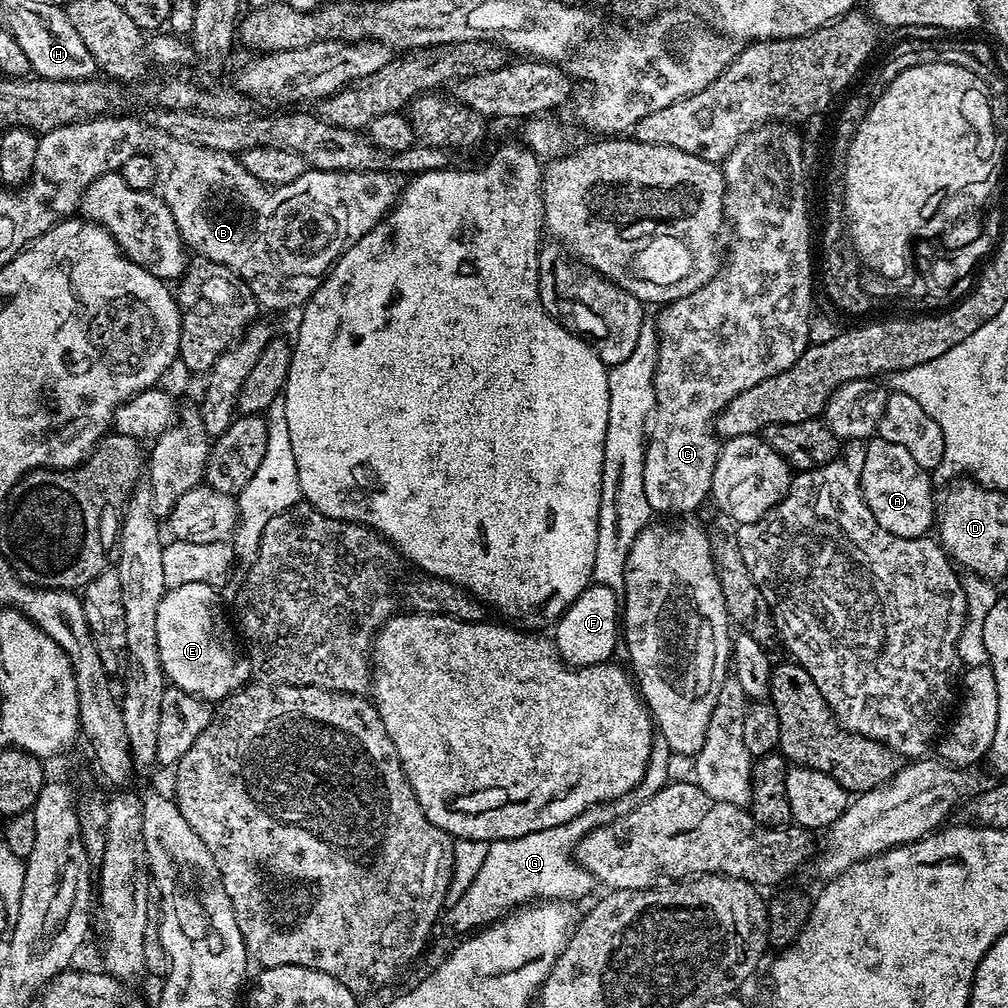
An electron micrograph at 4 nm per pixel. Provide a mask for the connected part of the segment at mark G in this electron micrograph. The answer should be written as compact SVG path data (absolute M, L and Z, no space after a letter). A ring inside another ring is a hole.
M596 804L558 827L534 831L522 838L491 841L480 871L462 897L443 911L441 925L452 934L464 936L492 923L501 913L537 898L569 902L584 897L596 881L574 859L577 842L588 832L614 820L613 816L604 816L604 804Z

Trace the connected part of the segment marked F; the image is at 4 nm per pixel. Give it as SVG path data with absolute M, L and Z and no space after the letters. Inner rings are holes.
M595 582L588 585L554 625L554 643L564 663L573 668L607 664L622 640L622 600L617 589Z

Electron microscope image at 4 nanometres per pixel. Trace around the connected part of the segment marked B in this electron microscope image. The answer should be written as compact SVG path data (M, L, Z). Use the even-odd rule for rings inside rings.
M154 127L152 132L136 132L136 136L140 136L140 148L136 148L136 151L140 155L152 157L155 162L156 184L159 193L166 204L170 206L170 212L174 215L175 225L178 226L180 236L183 237L185 243L191 249L193 247L198 250L197 253L207 261L222 264L231 269L251 290L257 303L270 310L286 310L294 306L298 308L306 304L309 297L316 292L329 269L339 260L341 254L349 249L354 242L362 239L377 222L387 216L391 208L395 206L402 191L402 184L399 184L388 170L352 172L344 170L324 171L310 168L294 179L293 182L284 184L264 183L242 166L237 155L178 140L178 138L170 136L162 129L160 129L160 136L156 136L157 130L158 128Z

